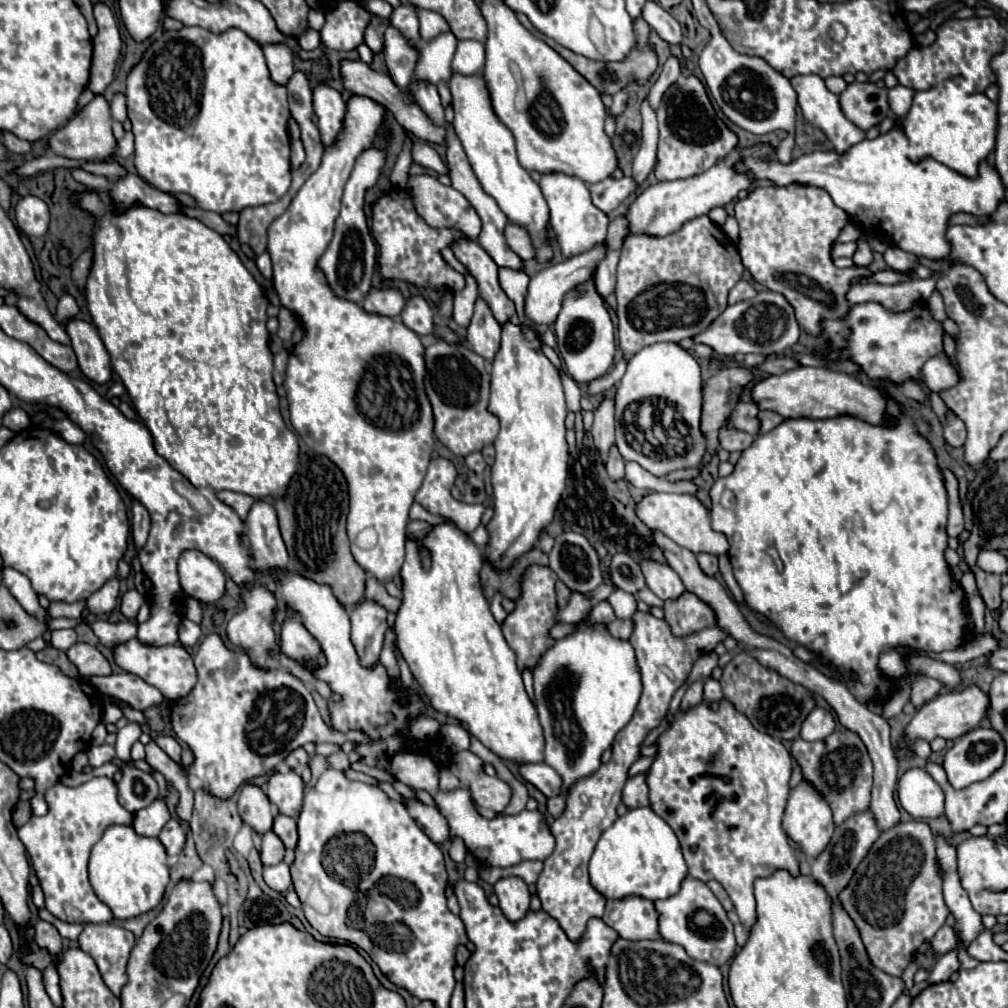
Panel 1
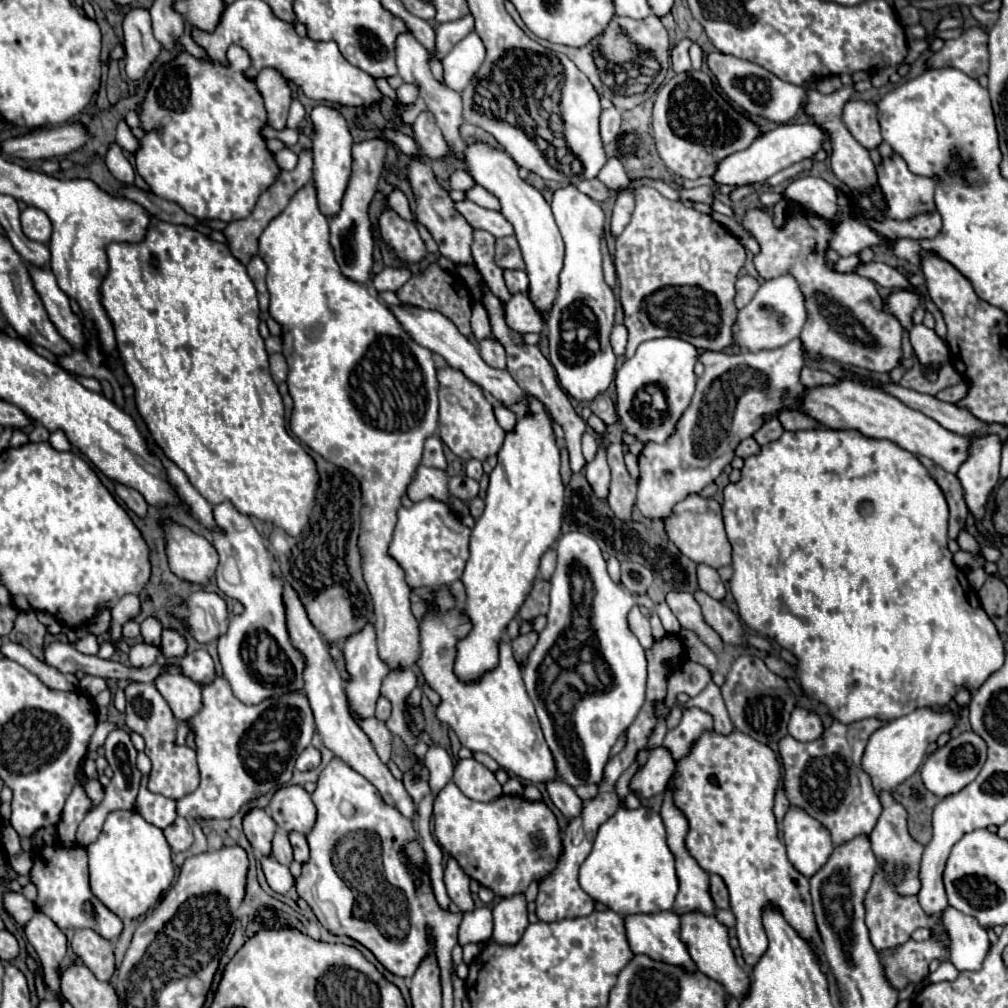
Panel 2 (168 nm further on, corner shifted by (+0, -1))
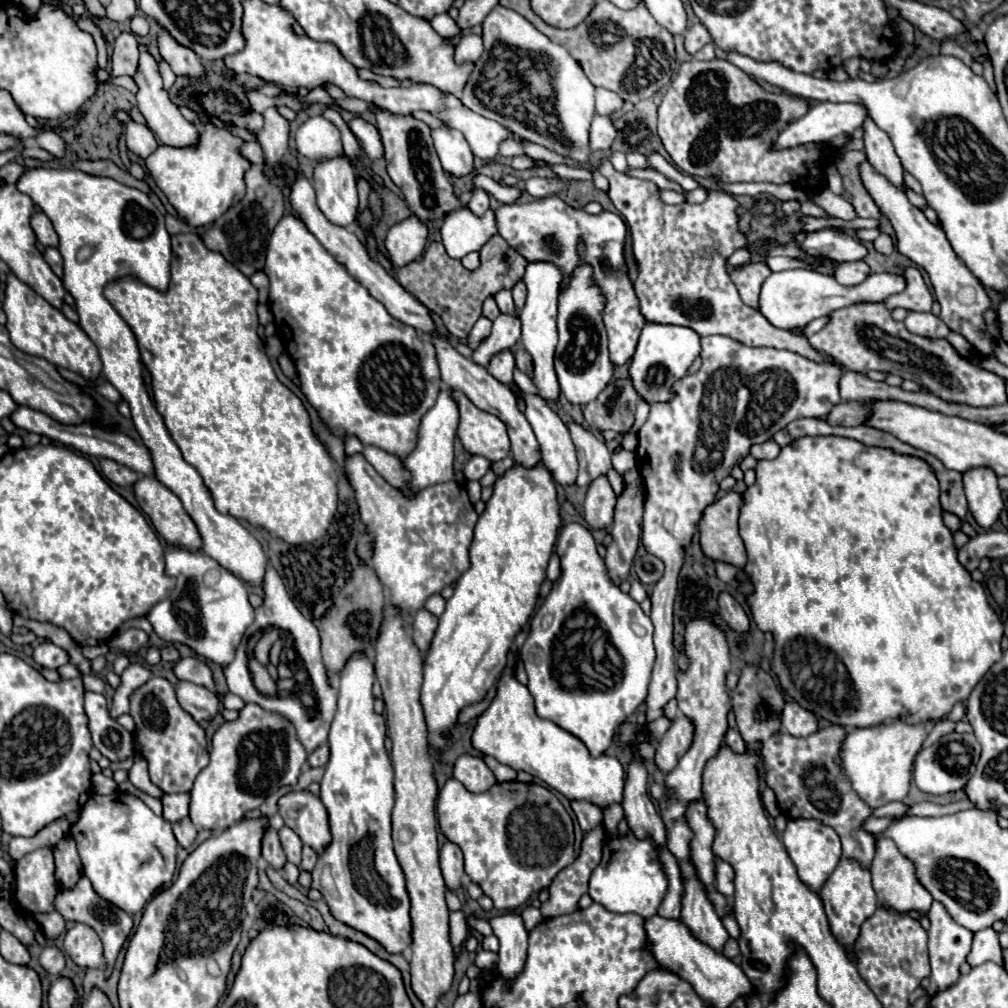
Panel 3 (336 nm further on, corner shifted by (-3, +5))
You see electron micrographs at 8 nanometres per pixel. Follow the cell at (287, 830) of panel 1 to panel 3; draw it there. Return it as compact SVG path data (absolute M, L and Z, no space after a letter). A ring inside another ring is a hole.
M306 845L306 847L302 849L302 863L300 863L300 869L312 871L314 865L316 865L316 861L318 861L318 853L316 853L312 847Z

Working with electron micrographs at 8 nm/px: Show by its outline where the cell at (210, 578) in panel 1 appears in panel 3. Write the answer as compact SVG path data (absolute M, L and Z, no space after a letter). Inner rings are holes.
M142 475L132 485L132 489L140 509L150 517L152 525L166 541L180 541L180 545L200 545L200 533L184 511L180 499L156 477Z

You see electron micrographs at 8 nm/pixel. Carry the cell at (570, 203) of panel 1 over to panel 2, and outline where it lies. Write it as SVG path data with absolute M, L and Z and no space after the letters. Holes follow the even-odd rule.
M575 185L559 187L553 191L551 209L565 241L565 263L559 275L559 291L547 319L549 361L555 367L561 387L579 401L591 401L603 393L615 375L615 353L609 343L613 331L615 297L603 279L601 269L601 233L605 229L605 213L589 195L581 193ZM573 319L577 329L575 349L565 349L561 339L561 321Z

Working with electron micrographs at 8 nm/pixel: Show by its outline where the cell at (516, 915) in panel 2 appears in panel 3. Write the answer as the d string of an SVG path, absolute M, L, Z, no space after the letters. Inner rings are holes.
M514 913L492 917L490 925L494 929L494 935L500 939L498 971L500 971L500 977L506 981L506 985L510 985L524 969L528 933L524 929L522 917Z

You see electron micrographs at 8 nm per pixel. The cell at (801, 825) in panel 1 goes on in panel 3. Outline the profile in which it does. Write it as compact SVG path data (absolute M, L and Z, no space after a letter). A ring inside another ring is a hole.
M788 819L788 825L786 825L784 833L782 833L782 843L784 843L786 851L788 851L788 857L796 865L798 877L802 879L802 883L808 885L816 893L822 889L822 885L828 881L828 877L832 875L832 871L836 869L836 865L842 859L840 837L836 835L836 831L832 827L820 825L820 821Z

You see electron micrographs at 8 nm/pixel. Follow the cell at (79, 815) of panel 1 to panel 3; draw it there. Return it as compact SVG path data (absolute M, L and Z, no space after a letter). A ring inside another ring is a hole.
M82 877L82 879L74 885L74 889L62 889L62 891L56 895L56 911L60 911L66 921L86 923L86 925L90 925L90 927L98 933L98 937L102 939L104 949L106 949L106 957L104 957L104 959L106 959L106 977L110 977L112 967L114 967L114 961L116 961L116 957L118 957L118 953L120 953L124 941L128 939L128 935L130 935L130 931L132 931L132 927L134 927L132 917L130 917L128 913L124 913L122 909L114 907L112 903L104 901L104 899L90 887L88 877Z

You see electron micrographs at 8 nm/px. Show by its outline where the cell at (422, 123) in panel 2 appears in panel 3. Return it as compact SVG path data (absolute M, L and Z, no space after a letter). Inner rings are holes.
M448 127L434 129L432 139L446 173L454 177L466 177L474 173L474 155L460 131L450 131Z

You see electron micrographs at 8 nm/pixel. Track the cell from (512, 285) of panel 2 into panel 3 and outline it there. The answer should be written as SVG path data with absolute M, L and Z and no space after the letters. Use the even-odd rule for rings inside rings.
M520 281L520 283L514 285L512 297L514 297L514 305L516 305L518 309L522 309L524 303L526 303L526 285L524 285L524 281Z

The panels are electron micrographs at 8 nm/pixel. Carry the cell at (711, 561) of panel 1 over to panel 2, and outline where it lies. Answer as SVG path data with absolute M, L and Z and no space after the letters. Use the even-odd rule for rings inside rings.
M703 563L697 565L697 583L711 597L715 597L715 599L725 597L725 585L723 585L717 569L713 569L709 565L703 565Z

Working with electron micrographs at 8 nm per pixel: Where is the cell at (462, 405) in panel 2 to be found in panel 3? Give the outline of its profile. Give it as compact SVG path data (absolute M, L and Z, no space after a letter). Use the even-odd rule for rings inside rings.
M454 393L460 405L458 437L464 449L472 455L486 457L488 461L500 461L510 455L510 437L506 425L492 413L478 409L464 393Z

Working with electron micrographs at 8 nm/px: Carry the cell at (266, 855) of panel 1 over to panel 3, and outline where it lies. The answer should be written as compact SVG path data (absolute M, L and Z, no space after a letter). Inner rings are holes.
M282 827L278 831L278 835L280 835L280 843L282 843L282 849L284 849L288 861L294 865L300 865L300 853L302 853L300 837L290 827Z

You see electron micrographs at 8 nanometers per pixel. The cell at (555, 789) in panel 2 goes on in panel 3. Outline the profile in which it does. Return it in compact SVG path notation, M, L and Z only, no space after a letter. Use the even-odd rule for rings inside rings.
M572 801L572 809L574 809L574 813L578 817L578 823L580 823L584 833L592 831L592 829L596 829L598 825L604 823L602 811L588 801Z

